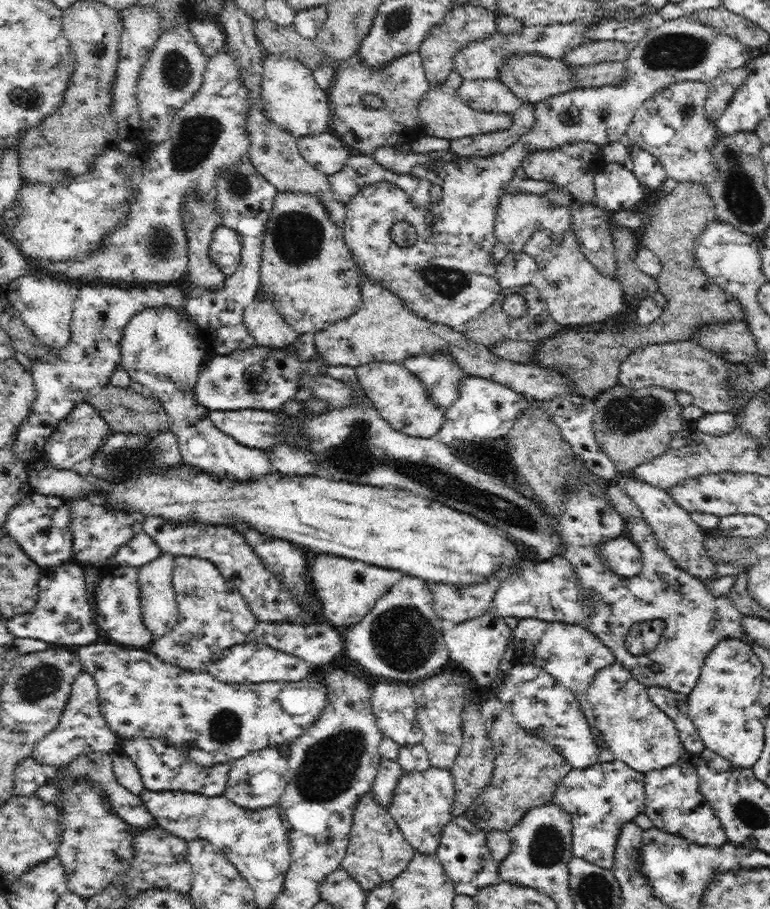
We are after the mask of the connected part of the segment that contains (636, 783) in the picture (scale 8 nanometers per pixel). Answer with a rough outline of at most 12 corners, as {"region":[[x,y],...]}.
{"region":[[616,758],[573,768],[551,802],[574,857],[611,869],[645,773]]}

